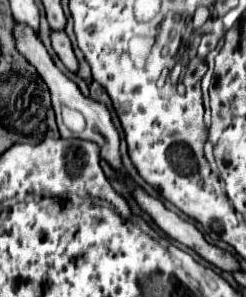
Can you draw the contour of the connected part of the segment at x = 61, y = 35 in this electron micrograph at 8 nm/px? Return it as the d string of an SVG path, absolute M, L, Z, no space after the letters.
M50 30L50 40L52 40L52 48L58 54L58 58L62 60L62 64L70 72L76 72L78 62L76 62L76 56L72 52L72 44L70 44L70 38L66 36L66 32L64 30Z

